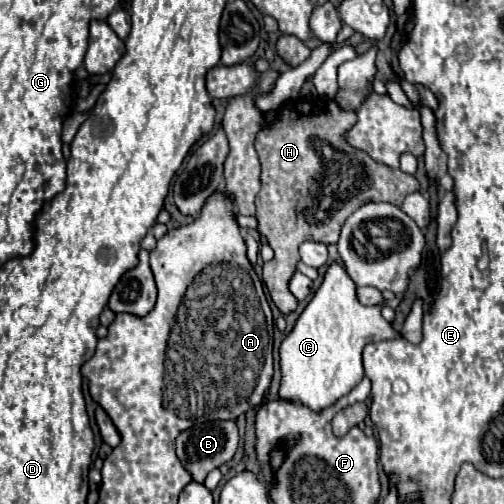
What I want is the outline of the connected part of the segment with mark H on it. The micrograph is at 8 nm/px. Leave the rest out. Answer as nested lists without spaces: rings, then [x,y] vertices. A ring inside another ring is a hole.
[[[323,100],[323,102],[293,102],[287,108],[283,108],[285,116],[279,116],[275,126],[265,126],[257,134],[255,150],[261,160],[261,190],[255,198],[257,206],[257,232],[261,232],[269,246],[273,248],[275,256],[271,262],[265,262],[262,267],[262,281],[275,306],[289,314],[297,308],[297,298],[289,292],[287,282],[295,272],[295,264],[299,262],[299,244],[303,240],[315,240],[323,244],[335,244],[339,240],[339,232],[345,226],[347,218],[359,210],[367,202],[391,202],[395,206],[401,206],[407,194],[419,190],[419,182],[415,176],[407,176],[401,170],[393,170],[389,166],[383,166],[375,160],[371,160],[365,152],[359,152],[351,148],[343,140],[343,132],[355,124],[357,114],[353,110],[343,110],[335,100]]]

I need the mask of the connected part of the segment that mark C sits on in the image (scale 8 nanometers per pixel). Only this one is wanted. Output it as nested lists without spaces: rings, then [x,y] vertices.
[[[339,260],[331,262],[319,290],[281,344],[279,396],[299,400],[319,412],[359,384],[363,378],[361,350],[365,344],[399,336],[401,334],[381,316],[381,308],[367,308],[359,302],[357,286],[345,266]]]

